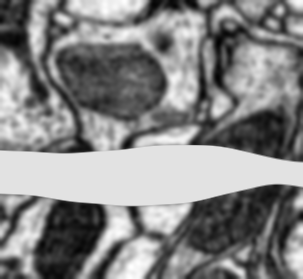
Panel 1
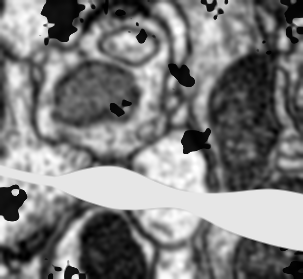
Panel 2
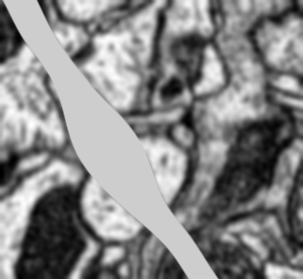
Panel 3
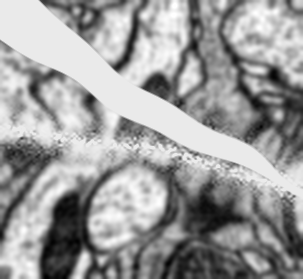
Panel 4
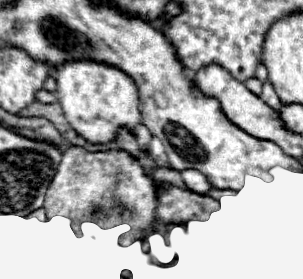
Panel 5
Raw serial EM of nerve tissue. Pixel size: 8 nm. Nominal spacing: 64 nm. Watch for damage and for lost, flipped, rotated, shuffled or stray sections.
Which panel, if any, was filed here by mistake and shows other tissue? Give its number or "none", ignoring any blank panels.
none

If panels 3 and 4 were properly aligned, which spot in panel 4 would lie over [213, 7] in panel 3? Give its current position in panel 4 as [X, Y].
[194, 11]

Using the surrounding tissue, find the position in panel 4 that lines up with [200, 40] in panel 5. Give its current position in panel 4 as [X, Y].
[27, 108]

